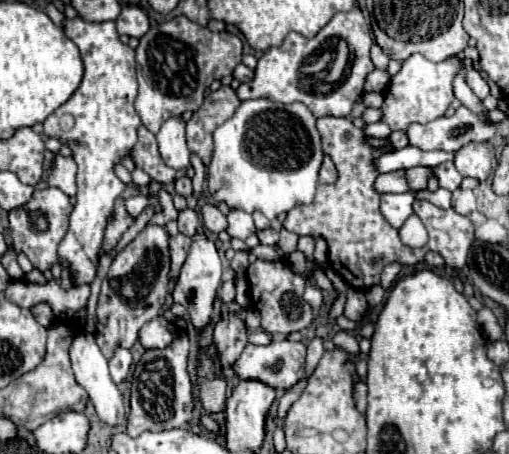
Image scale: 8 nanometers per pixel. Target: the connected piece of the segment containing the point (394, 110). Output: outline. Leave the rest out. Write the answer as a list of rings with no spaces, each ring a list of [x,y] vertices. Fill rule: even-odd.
[[[418,53],[410,55],[402,63],[400,73],[392,77],[390,87],[384,95],[382,121],[386,121],[392,131],[396,131],[396,129],[406,129],[410,123],[428,123],[436,117],[442,117],[454,99],[452,79],[460,69],[460,65],[462,63],[456,57],[450,57],[442,63],[434,63],[434,61],[428,61],[424,55],[418,55]]]

